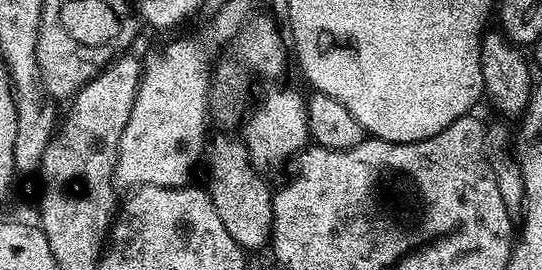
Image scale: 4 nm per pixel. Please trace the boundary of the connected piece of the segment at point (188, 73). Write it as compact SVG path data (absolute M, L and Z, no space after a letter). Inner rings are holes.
M170 40L167 44L162 44L159 46L155 52L150 52L147 56L144 56L144 65L142 68L142 78L140 80L140 86L138 87L138 93L136 94L136 102L132 106L132 114L128 114L128 126L124 126L124 134L120 134L120 150L118 151L118 161L116 162L116 166L114 167L114 179L117 181L119 185L122 184L126 187L126 190L133 189L135 186L141 186L147 184L148 186L168 186L169 188L184 188L187 187L191 183L190 175L194 172L194 167L199 167L200 161L204 156L204 149L207 147L208 143L208 133L206 134L206 120L208 124L208 117L210 116L210 89L212 87L212 67L210 68L210 60L206 57L206 52L201 48L200 45L197 44L194 40Z

